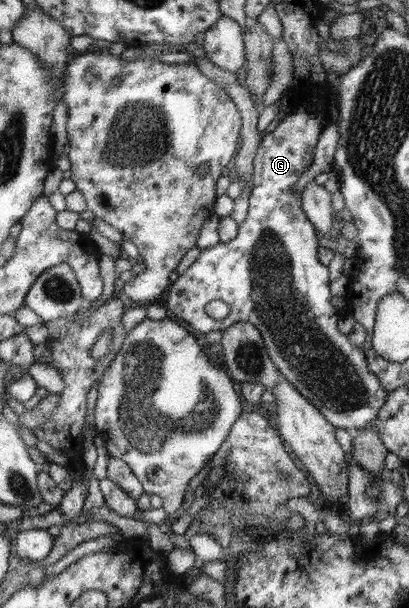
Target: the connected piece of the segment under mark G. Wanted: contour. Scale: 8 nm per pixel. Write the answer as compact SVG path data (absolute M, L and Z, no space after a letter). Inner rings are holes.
M309 70L310 75L306 81L303 88L292 88L294 91L294 98L291 103L291 108L293 113L291 116L284 118L280 121L278 126L274 131L270 133L265 133L260 147L254 156L253 166L254 171L252 174L251 185L253 191L249 196L249 207L246 219L239 225L238 233L235 239L228 243L219 243L212 248L204 248L199 254L198 258L185 270L181 275L178 276L177 281L173 282L169 286L169 294L167 295L167 300L163 302L164 308L171 311L175 316L183 319L185 322L189 323L189 329L196 331L198 333L209 333L220 331L223 332L229 327L233 326L237 322L247 322L261 334L262 340L266 345L267 355L277 366L279 373L284 376L284 378L295 387L295 390L302 394L309 402L316 406L323 416L334 426L339 428L345 428L349 432L353 429L360 429L372 424L372 420L377 416L378 410L383 406L385 402L387 391L383 389L379 379L375 377L375 374L369 370L369 364L366 361L365 352L361 351L359 347L355 347L351 341L349 341L349 336L341 334L337 329L339 316L337 316L338 311L334 303L334 297L329 291L329 269L327 265L321 263L317 258L317 248L319 248L318 234L316 233L313 223L307 218L307 215L303 212L300 196L297 195L297 191L293 189L293 184L297 182L297 179L301 174L305 173L307 170L306 164L311 161L311 154L316 147L318 138L320 137L320 132L325 128L321 123L322 119L325 118L327 112L324 111L323 102L320 99L321 90L319 87L315 86L315 83L311 78L311 70ZM212 300L221 300L229 307L231 307L230 314L223 318L223 320L214 320L211 316L208 316L205 312L205 306Z

